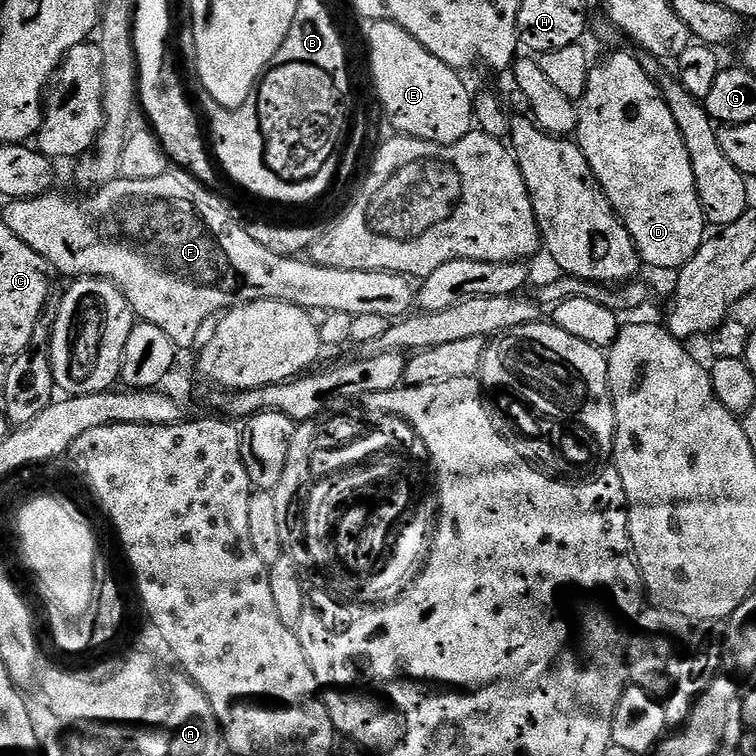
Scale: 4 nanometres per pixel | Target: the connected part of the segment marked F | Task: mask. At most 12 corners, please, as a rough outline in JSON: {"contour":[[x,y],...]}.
{"contour":[[196,177],[5,203],[184,350],[252,300],[400,318],[399,272],[254,242]]}

